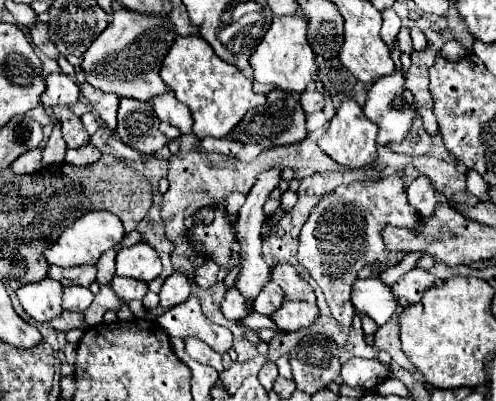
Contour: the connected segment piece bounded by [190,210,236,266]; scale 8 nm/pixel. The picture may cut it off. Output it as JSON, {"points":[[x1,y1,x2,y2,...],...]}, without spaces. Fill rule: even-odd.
{"points":[[216,210,216,220,212,224,196,224,190,234,192,244,200,244,200,252,214,256,214,262,220,266,228,266,232,246,236,244,234,226,228,220,228,214]]}

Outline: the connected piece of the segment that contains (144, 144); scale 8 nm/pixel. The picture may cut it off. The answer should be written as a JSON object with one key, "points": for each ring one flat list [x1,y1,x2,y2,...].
{"points":[[120,100,118,110,118,128,116,136,130,148,140,154,154,154,166,146,168,138,158,130,160,120,154,116,154,110,148,102,140,100]]}

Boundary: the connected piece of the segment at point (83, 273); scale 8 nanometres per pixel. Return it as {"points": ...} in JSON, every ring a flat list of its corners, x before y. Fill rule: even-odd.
{"points":[[50,266,48,276,52,280,58,280,62,286,90,286,96,280,96,266,76,266,76,268]]}

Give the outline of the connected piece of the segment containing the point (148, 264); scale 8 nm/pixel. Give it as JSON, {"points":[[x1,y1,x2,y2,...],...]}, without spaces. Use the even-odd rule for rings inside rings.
{"points":[[136,244,130,248,118,250,116,256,116,274,128,276,144,282,152,282,162,272,162,262,156,250,148,244]]}

